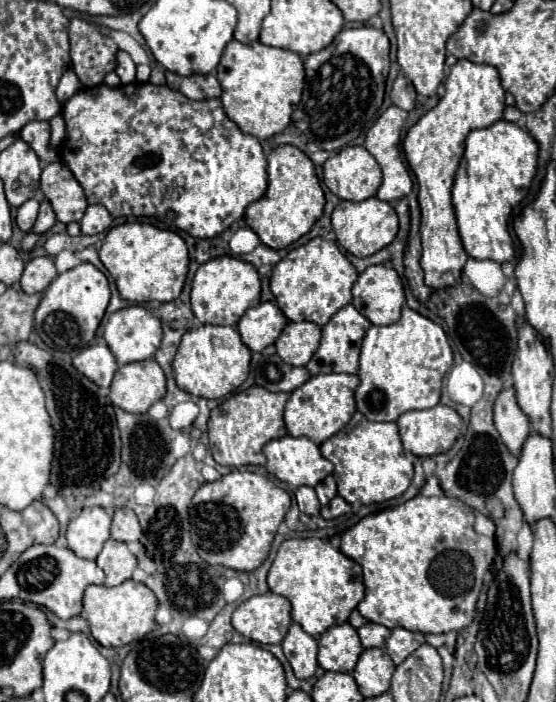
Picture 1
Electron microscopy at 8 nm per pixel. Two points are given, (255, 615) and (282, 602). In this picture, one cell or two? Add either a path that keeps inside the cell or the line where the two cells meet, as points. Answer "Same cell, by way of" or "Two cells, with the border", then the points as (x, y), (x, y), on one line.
Same cell, by way of (269, 611)

